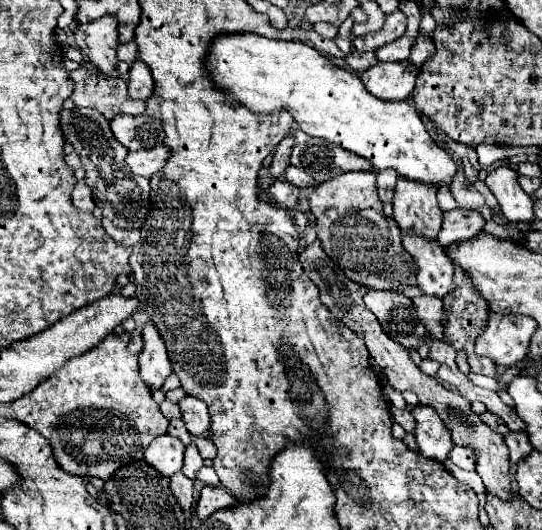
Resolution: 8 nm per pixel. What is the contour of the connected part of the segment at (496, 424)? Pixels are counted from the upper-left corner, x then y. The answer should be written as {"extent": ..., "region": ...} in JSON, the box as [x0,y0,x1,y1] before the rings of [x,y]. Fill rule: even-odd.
{"extent":[481,411,509,435],"region":[[[487,411],[487,413],[483,413],[481,415],[481,419],[493,429],[493,431],[497,431],[497,433],[501,433],[501,435],[505,435],[509,429],[507,429],[507,425],[503,425],[503,421],[495,415],[495,413],[491,413],[491,411]]]}

